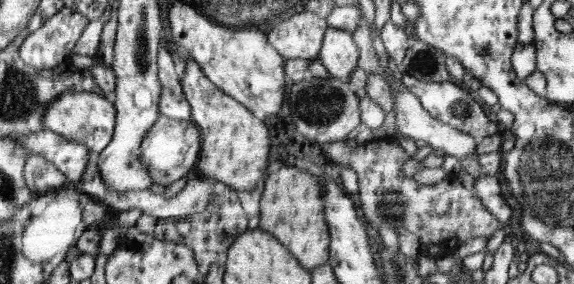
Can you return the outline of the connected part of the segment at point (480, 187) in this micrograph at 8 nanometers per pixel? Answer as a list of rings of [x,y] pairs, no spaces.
[[[478,175],[474,179],[475,195],[481,201],[482,205],[502,224],[510,223],[512,212],[506,200],[502,198],[502,189],[500,188],[500,179],[498,176]]]

